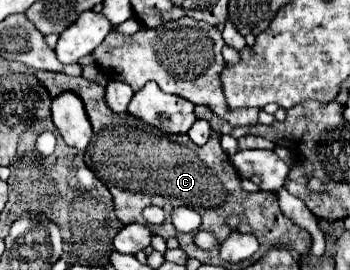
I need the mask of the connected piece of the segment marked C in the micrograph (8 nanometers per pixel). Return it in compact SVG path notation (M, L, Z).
M35 72L39 82L47 86L51 98L57 98L61 92L75 92L85 104L89 122L93 126L91 146L85 150L85 164L95 172L99 180L105 182L113 194L117 218L123 224L143 222L145 206L161 206L167 214L167 220L161 224L161 232L155 232L163 238L179 236L171 224L171 214L179 206L187 206L201 216L201 230L211 230L219 240L229 236L225 226L225 216L239 214L243 218L243 234L251 234L259 240L261 252L271 248L289 246L299 254L307 254L311 248L311 236L307 230L299 228L289 216L279 208L275 192L249 194L241 188L241 178L231 166L231 160L219 148L219 134L215 132L205 146L195 146L187 134L165 136L155 126L147 126L129 114L117 114L107 108L103 102L103 86L95 80L85 80L81 76L73 78L63 72Z

